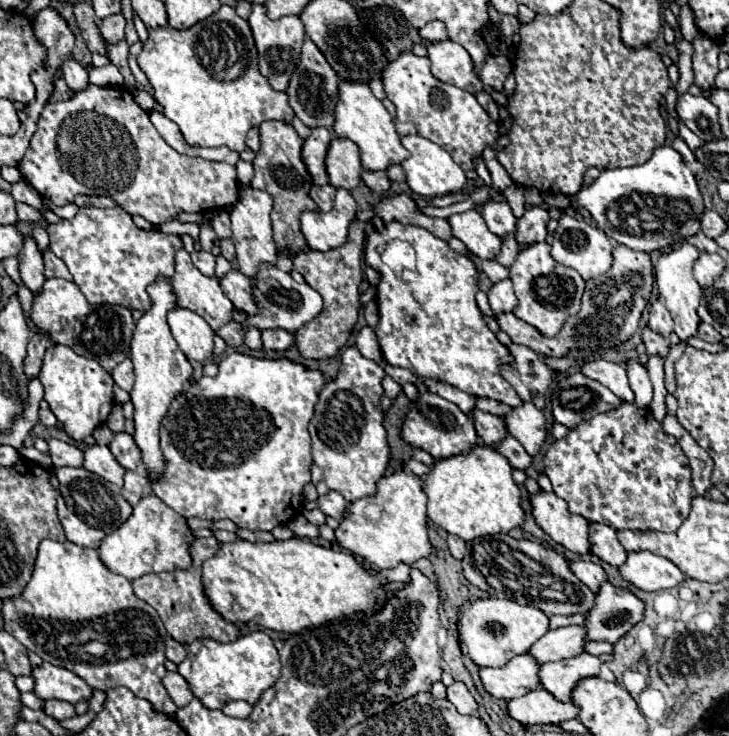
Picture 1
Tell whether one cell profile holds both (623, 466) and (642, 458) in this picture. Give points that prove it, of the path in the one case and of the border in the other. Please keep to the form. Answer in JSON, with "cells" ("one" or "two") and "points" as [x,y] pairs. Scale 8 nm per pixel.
{"cells":"one","points":[[627,461]]}

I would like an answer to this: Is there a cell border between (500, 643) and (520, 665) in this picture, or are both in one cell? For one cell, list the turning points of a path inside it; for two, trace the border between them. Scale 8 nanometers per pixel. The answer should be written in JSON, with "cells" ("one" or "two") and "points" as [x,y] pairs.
{"cells":"two","points":[[480,667],[504,666],[505,664],[508,664],[509,660],[512,660],[515,656],[520,656],[521,654],[528,653]]}

